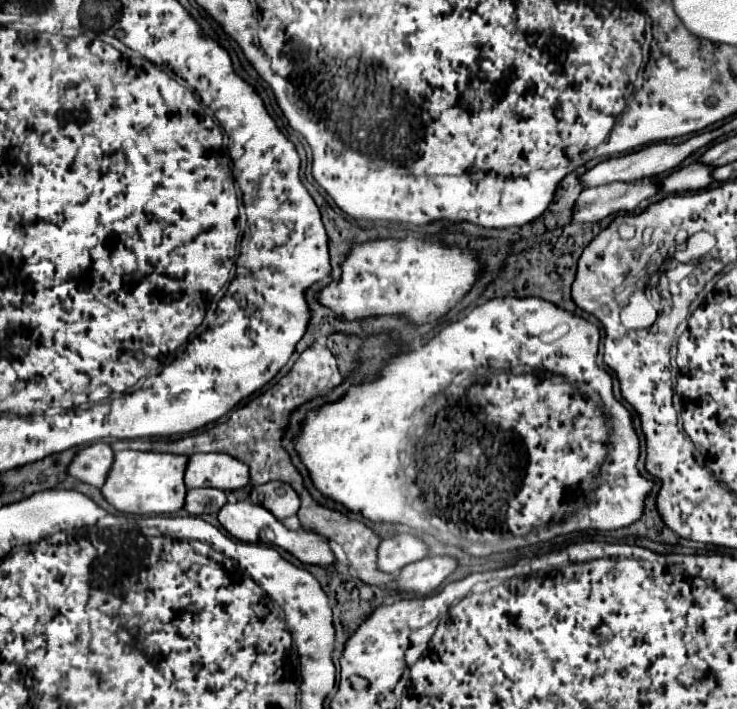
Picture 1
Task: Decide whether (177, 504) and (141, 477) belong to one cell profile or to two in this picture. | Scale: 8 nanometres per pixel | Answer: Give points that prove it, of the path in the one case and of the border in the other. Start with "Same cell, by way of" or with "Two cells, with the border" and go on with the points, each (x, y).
Same cell, by way of (162, 491)

